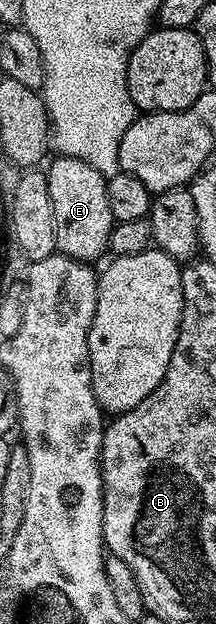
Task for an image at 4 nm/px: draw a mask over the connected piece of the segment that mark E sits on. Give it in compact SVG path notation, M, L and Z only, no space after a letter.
M56 155L54 159L45 168L45 175L53 206L56 249L74 260L95 262L102 252L108 251L109 234L117 223L109 210L108 177L93 170L89 162L81 162L81 158Z

